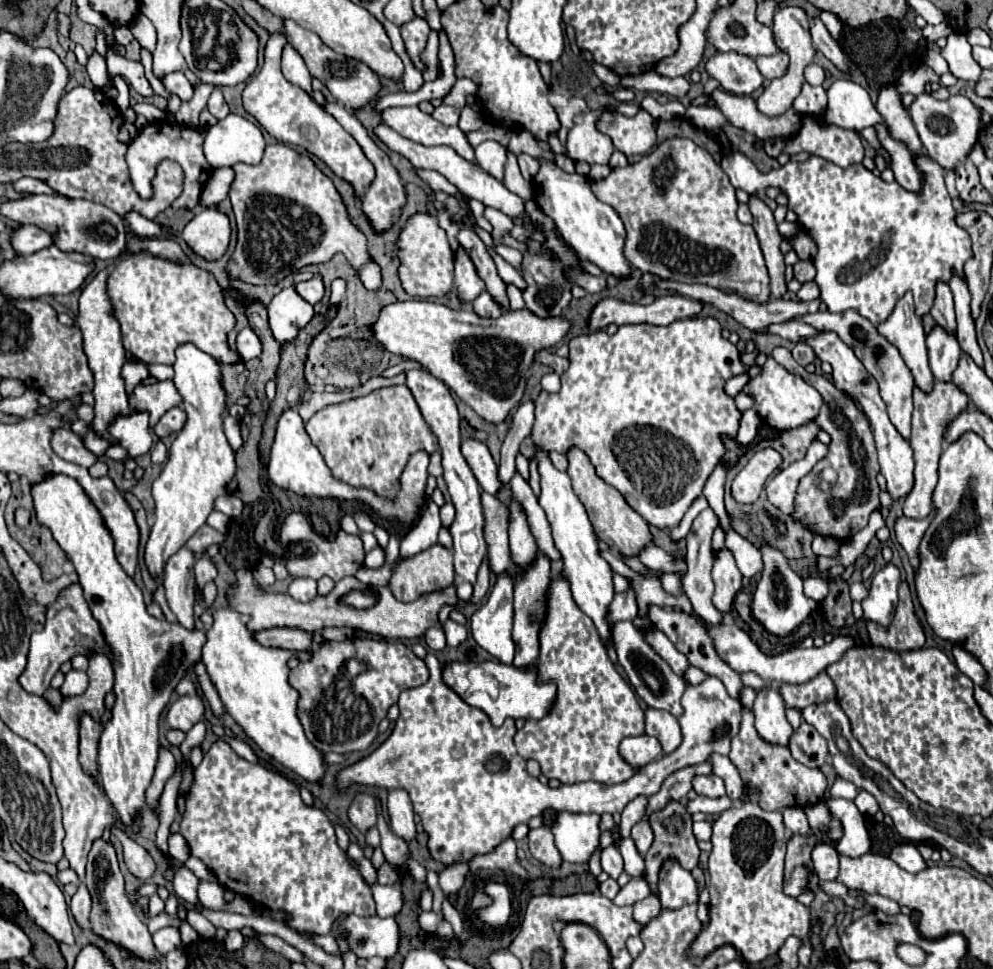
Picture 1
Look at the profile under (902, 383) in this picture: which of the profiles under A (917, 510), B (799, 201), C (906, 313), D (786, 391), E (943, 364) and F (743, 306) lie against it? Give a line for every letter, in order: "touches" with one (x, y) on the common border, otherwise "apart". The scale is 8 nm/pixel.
A: touches (912, 413)
B: touches (856, 312)
C: touches (898, 352)
D: apart
E: apart
F: touches (808, 313)

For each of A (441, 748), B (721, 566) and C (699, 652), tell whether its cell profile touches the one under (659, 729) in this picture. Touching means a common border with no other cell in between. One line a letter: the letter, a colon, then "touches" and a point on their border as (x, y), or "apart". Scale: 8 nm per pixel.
A: touches (681, 737)
B: apart
C: apart

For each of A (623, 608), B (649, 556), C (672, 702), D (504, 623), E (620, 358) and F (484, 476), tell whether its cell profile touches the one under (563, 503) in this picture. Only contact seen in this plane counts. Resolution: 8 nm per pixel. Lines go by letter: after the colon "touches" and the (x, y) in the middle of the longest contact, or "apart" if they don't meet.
A: touches (607, 610)
B: apart
C: touches (611, 634)
D: apart
E: touches (541, 447)
F: apart

